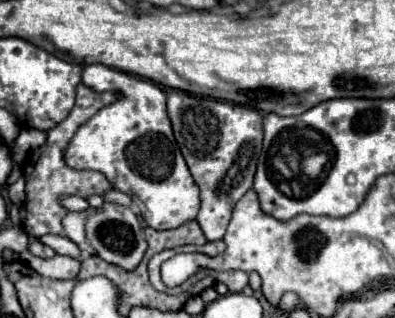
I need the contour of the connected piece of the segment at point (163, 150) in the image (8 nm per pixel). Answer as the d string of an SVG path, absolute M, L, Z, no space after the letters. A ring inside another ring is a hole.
M83 65L81 77L82 83L94 91L117 90L121 97L115 103L97 111L85 125L79 127L79 131L73 135L65 151L65 163L73 169L101 171L109 179L113 189L119 189L133 197L143 219L153 229L175 229L187 221L193 221L195 215L199 213L199 187L195 187L195 181L191 179L187 163L179 151L179 145L175 143L175 137L171 131L171 119L167 119L165 91L153 85L151 81L145 83L143 78L127 75L123 71L115 71L103 65Z

